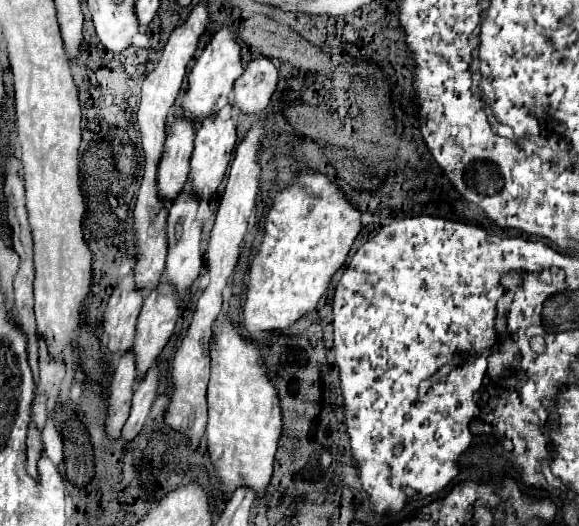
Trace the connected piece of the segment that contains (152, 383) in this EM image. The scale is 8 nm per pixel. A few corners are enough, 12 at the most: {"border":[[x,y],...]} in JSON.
{"border":[[155,365],[135,385],[133,407],[121,437],[131,441],[143,427],[157,395],[161,369]]}

